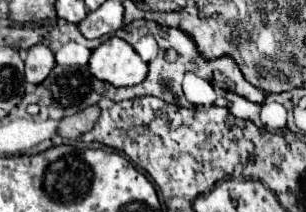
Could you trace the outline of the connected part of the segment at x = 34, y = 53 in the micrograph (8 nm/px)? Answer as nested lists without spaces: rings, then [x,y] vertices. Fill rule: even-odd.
[[[33,45],[25,59],[25,81],[39,85],[55,67],[55,55],[47,45]]]

